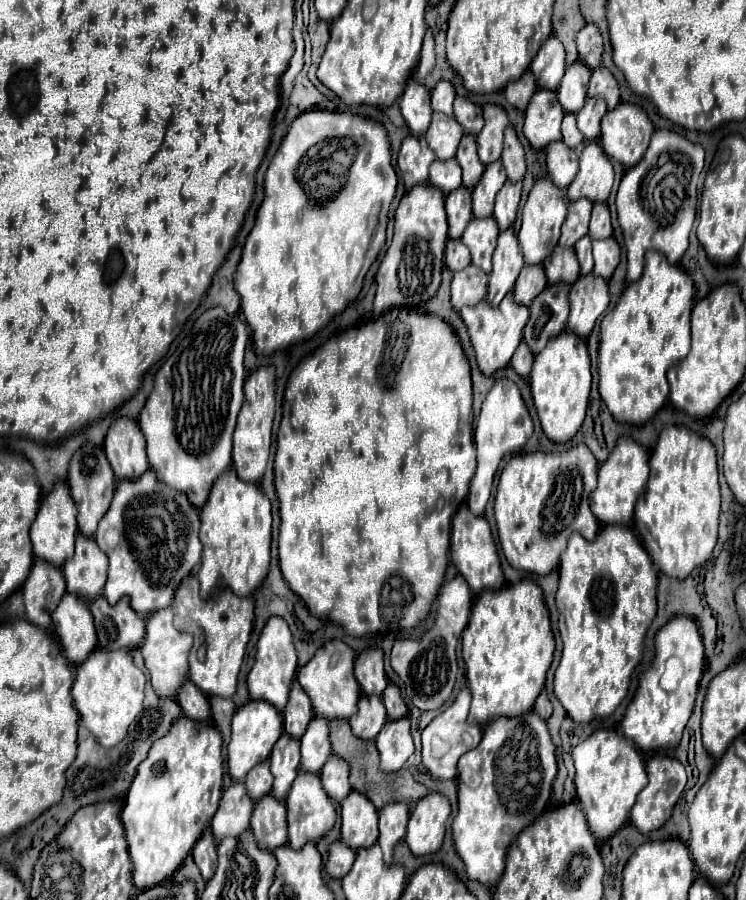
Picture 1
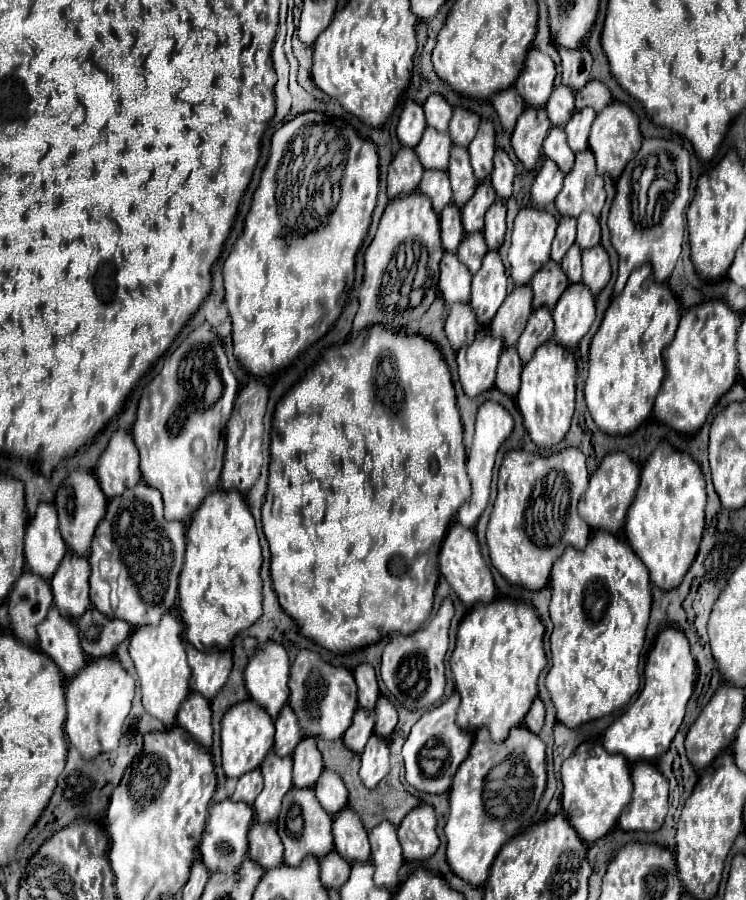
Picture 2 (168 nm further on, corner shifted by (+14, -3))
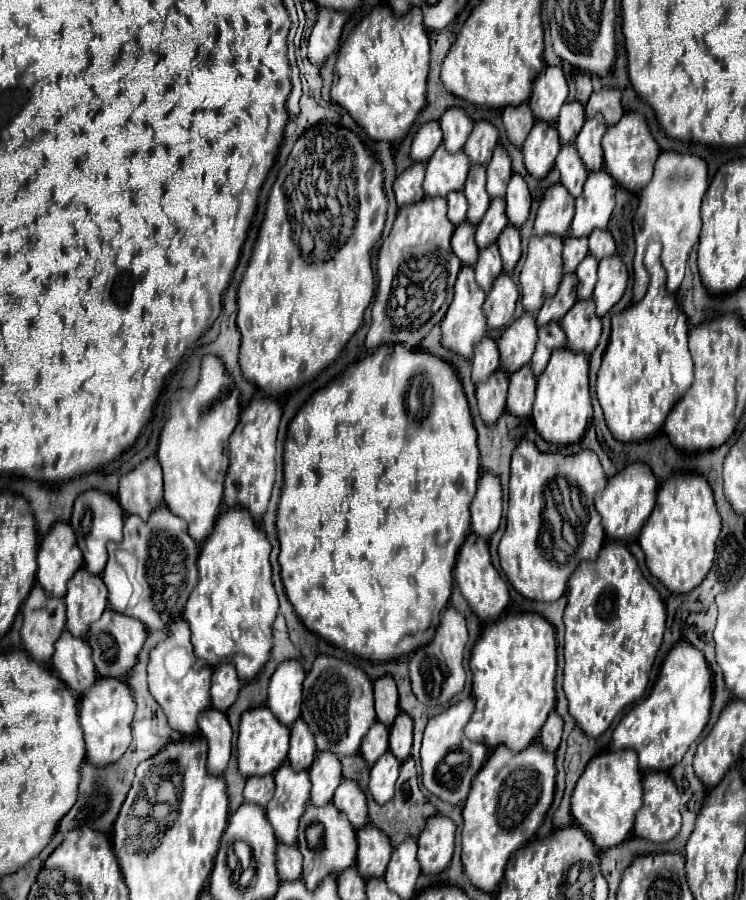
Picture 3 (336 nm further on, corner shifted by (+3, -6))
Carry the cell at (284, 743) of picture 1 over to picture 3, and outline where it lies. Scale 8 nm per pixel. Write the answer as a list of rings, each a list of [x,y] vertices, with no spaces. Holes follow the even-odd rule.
[[[283,763],[275,773],[275,797],[267,805],[267,819],[275,829],[281,843],[297,843],[299,819],[309,803],[311,781],[307,771],[293,771],[289,763]]]

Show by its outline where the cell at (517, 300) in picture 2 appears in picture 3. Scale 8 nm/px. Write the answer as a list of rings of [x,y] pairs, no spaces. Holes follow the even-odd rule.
[[[523,313],[517,321],[513,321],[497,341],[501,353],[501,369],[509,375],[531,361],[537,343],[537,323],[535,317]]]

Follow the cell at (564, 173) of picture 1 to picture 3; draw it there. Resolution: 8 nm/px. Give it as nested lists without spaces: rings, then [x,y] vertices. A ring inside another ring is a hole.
[[[561,183],[553,185],[541,199],[535,219],[535,235],[553,233],[563,239],[571,227],[573,205],[575,199],[569,195],[569,191],[565,191]]]

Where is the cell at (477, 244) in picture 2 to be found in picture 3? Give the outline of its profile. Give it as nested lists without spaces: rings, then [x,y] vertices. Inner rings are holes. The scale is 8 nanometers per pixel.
[[[489,245],[479,251],[479,261],[475,265],[475,279],[483,291],[493,287],[493,281],[501,273],[501,255],[497,245]]]

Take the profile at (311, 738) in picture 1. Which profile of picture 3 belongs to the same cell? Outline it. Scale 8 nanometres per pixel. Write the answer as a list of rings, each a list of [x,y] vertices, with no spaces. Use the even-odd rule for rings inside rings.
[[[325,751],[325,753],[317,753],[313,765],[309,767],[309,777],[313,783],[311,789],[311,805],[325,805],[331,803],[335,789],[341,783],[341,763],[339,757]]]

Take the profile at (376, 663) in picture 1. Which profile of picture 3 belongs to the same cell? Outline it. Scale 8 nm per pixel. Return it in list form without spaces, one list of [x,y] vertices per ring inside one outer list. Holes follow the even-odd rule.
[[[389,675],[375,681],[375,711],[377,711],[377,721],[381,721],[385,727],[391,727],[395,717],[399,715],[397,685]]]

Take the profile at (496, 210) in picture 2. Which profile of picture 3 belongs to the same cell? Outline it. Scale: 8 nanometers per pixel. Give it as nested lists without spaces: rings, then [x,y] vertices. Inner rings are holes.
[[[507,225],[503,229],[503,233],[499,235],[499,251],[503,257],[503,271],[511,273],[517,265],[517,261],[521,259],[521,237],[519,237],[519,229],[513,225]]]

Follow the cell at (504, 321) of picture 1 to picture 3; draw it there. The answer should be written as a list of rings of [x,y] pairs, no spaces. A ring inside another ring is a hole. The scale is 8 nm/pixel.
[[[499,369],[485,383],[477,387],[479,413],[481,419],[485,419],[485,423],[497,423],[501,411],[505,411],[507,385],[509,385],[509,375],[503,369]]]

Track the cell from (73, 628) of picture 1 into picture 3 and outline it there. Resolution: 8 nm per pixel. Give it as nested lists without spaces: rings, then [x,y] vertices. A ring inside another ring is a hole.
[[[63,631],[53,653],[53,667],[69,689],[83,695],[95,681],[97,671],[91,659],[91,647],[85,639],[77,639]]]

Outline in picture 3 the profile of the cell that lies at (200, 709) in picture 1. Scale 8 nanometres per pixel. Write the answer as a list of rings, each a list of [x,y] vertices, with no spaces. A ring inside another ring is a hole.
[[[207,709],[199,717],[199,729],[209,741],[207,769],[211,775],[225,775],[231,759],[231,725],[225,713],[217,709]]]

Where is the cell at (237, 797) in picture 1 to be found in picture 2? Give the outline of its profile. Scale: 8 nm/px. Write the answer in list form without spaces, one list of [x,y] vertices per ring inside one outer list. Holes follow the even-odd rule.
[[[222,800],[222,802],[214,802],[210,806],[210,816],[208,816],[206,830],[204,830],[202,842],[200,842],[200,856],[202,856],[202,862],[206,864],[208,872],[230,874],[238,868],[238,864],[242,862],[242,858],[248,850],[246,832],[250,828],[252,820],[254,820],[254,810],[244,802]]]

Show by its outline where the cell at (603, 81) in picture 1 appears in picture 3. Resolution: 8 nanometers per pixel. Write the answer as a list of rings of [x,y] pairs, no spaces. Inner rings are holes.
[[[603,87],[599,91],[595,91],[585,107],[587,117],[593,117],[597,113],[601,113],[605,117],[605,123],[617,125],[619,119],[623,117],[623,105],[621,105],[621,93],[617,89],[611,87]]]

